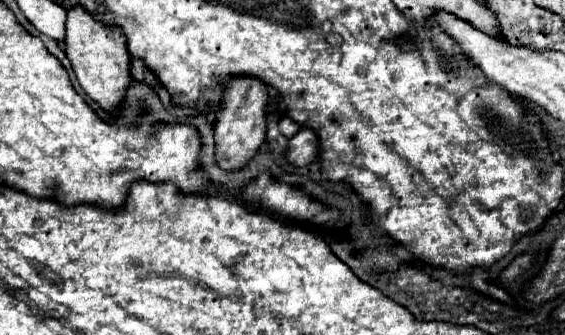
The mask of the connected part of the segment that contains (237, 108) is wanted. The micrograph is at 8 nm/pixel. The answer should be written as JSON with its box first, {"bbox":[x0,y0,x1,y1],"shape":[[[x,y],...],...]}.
{"bbox":[215,77,269,171],"shape":[[[255,77],[229,79],[223,95],[223,105],[217,111],[217,123],[215,123],[215,159],[221,169],[225,171],[243,169],[259,151],[267,131],[267,119],[265,119],[267,101],[269,101],[267,89],[263,83],[259,83],[259,79]]]}

